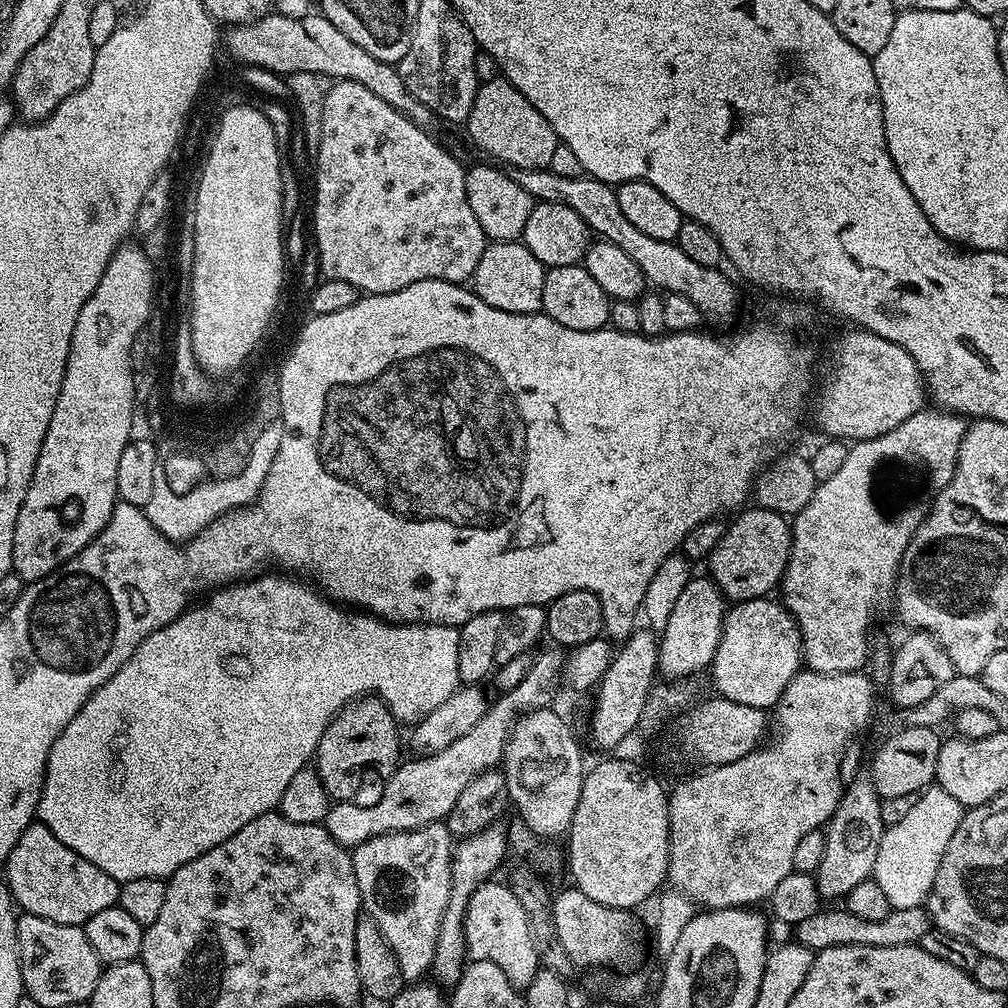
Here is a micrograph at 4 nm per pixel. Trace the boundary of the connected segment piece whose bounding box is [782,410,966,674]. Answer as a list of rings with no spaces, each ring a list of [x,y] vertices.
[[[943,410],[928,411],[915,412],[910,418],[906,418],[906,422],[902,422],[902,426],[894,426],[894,430],[886,430],[886,434],[882,434],[878,438],[855,441],[849,447],[846,462],[838,469],[838,474],[819,481],[814,490],[814,498],[810,498],[808,505],[791,521],[792,549],[788,555],[788,565],[784,571],[782,581],[782,589],[784,588],[782,603],[787,608],[788,613],[800,625],[800,641],[804,643],[802,660],[809,672],[821,672],[822,674],[859,672],[867,665],[870,655],[868,627],[872,624],[871,618],[868,617],[868,608],[874,607],[875,604],[884,604],[887,600],[889,603],[893,599],[896,591],[896,577],[900,575],[900,563],[906,554],[906,546],[910,546],[918,526],[928,517],[928,510],[931,508],[934,499],[933,494],[943,490],[954,478],[954,470],[958,462],[958,450],[962,446],[962,438],[966,427],[965,417]]]

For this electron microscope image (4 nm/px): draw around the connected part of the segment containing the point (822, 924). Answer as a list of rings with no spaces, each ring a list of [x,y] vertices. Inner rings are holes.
[[[843,906],[827,908],[810,914],[810,918],[794,925],[795,943],[806,946],[815,953],[834,946],[906,946],[919,944],[922,934],[926,934],[930,927],[930,917],[924,906],[910,910],[893,908],[886,914],[886,918],[878,918],[878,922],[866,922],[866,918],[850,914]]]

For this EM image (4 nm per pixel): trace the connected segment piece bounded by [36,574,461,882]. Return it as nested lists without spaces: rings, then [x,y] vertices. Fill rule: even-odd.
[[[260,574],[255,578],[244,578],[239,582],[217,587],[209,595],[213,596],[205,604],[198,605],[199,603],[197,603],[195,606],[189,607],[174,622],[162,626],[162,630],[154,630],[154,634],[150,634],[141,642],[138,650],[134,650],[131,658],[120,667],[118,674],[114,674],[106,683],[98,686],[98,690],[94,690],[94,694],[84,703],[84,708],[78,710],[78,714],[74,714],[74,718],[68,723],[66,730],[62,730],[62,734],[58,734],[54,746],[50,746],[50,758],[44,767],[44,789],[36,807],[39,823],[45,824],[54,834],[54,838],[58,838],[58,842],[62,842],[62,846],[70,846],[70,850],[74,850],[74,854],[82,854],[82,858],[86,858],[86,862],[94,862],[94,866],[98,866],[98,870],[106,870],[106,874],[110,874],[110,878],[123,882],[134,878],[154,878],[155,876],[167,878],[173,876],[179,868],[186,866],[186,862],[206,854],[206,850],[214,850],[214,846],[218,846],[222,842],[226,842],[226,838],[238,834],[238,830],[242,830],[242,826],[246,826],[246,822],[254,822],[254,818],[279,809],[282,793],[286,791],[286,786],[290,786],[294,774],[298,774],[298,770],[309,767],[310,761],[315,757],[316,747],[326,730],[326,726],[330,726],[330,722],[344,707],[354,700],[359,700],[361,696],[371,696],[373,694],[379,696],[386,707],[391,710],[395,720],[401,725],[408,724],[407,726],[412,726],[415,725],[417,720],[426,718],[426,714],[430,714],[430,710],[438,710],[438,706],[442,706],[442,702],[446,702],[446,698],[450,698],[450,694],[454,694],[457,688],[461,687],[460,675],[458,674],[459,627],[451,624],[392,624],[388,620],[380,619],[379,616],[371,615],[363,610],[349,610],[347,607],[329,600],[327,596],[317,591],[311,583],[305,582],[303,579],[293,578],[288,574],[279,574],[280,576],[264,575],[268,574]]]

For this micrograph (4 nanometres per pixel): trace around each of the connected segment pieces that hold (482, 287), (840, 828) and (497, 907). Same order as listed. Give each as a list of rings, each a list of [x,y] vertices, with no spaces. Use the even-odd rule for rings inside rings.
[[[492,242],[487,245],[470,284],[476,295],[490,306],[513,316],[531,316],[542,309],[545,267],[523,242]]]
[[[858,775],[843,785],[838,806],[823,829],[826,850],[822,853],[822,866],[818,866],[814,874],[821,897],[846,897],[850,890],[854,890],[854,886],[858,886],[858,882],[871,877],[886,827],[881,801],[882,797],[876,793],[876,787],[867,775]]]
[[[493,878],[478,886],[470,898],[464,919],[468,956],[472,960],[494,962],[494,966],[500,967],[502,974],[510,978],[510,986],[527,990],[530,982],[534,982],[534,974],[541,968],[538,950],[535,949],[530,922],[521,902],[518,902],[507,883],[499,884],[498,881]]]

